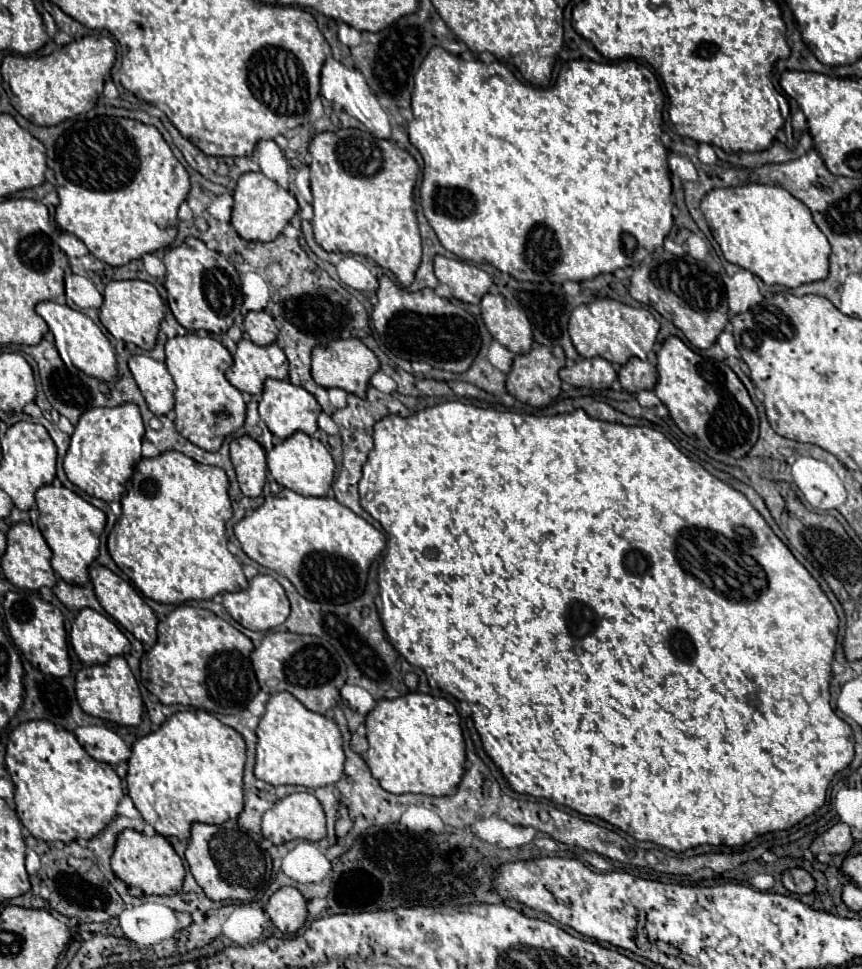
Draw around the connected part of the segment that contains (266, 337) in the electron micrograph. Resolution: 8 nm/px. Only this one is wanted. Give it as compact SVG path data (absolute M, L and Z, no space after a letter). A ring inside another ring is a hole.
M260 310L260 312L248 312L244 316L244 330L250 336L250 340L258 346L266 346L272 344L278 336L278 328L274 324L274 318Z

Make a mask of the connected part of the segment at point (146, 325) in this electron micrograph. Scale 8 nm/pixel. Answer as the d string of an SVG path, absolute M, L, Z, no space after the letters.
M112 280L104 290L104 304L100 308L100 322L104 328L124 342L132 342L142 350L152 350L156 344L156 336L160 330L160 322L164 318L164 302L158 290L150 282L142 280Z

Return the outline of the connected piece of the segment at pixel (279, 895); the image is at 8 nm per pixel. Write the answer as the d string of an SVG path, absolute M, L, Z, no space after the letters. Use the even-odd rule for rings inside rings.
M280 888L266 904L264 912L270 916L272 924L284 932L284 934L292 934L296 932L306 916L308 916L308 910L306 910L306 900L304 896L296 890L296 888Z

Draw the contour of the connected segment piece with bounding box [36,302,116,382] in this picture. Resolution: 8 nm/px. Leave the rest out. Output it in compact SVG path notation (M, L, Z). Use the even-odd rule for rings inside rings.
M40 302L36 306L36 312L46 320L50 332L54 334L54 342L62 354L62 344L68 344L70 360L72 364L82 370L88 376L94 376L98 380L112 382L116 378L116 354L108 338L102 334L102 330L82 312L72 310L70 306L60 306L56 302Z

